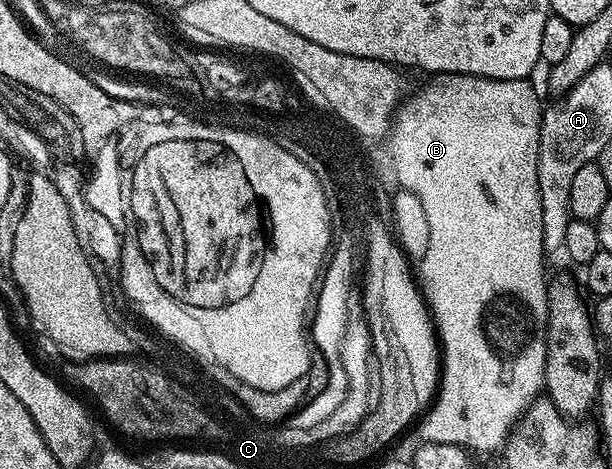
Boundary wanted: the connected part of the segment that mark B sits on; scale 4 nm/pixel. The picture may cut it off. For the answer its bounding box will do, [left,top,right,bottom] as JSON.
[387,74,549,452]

